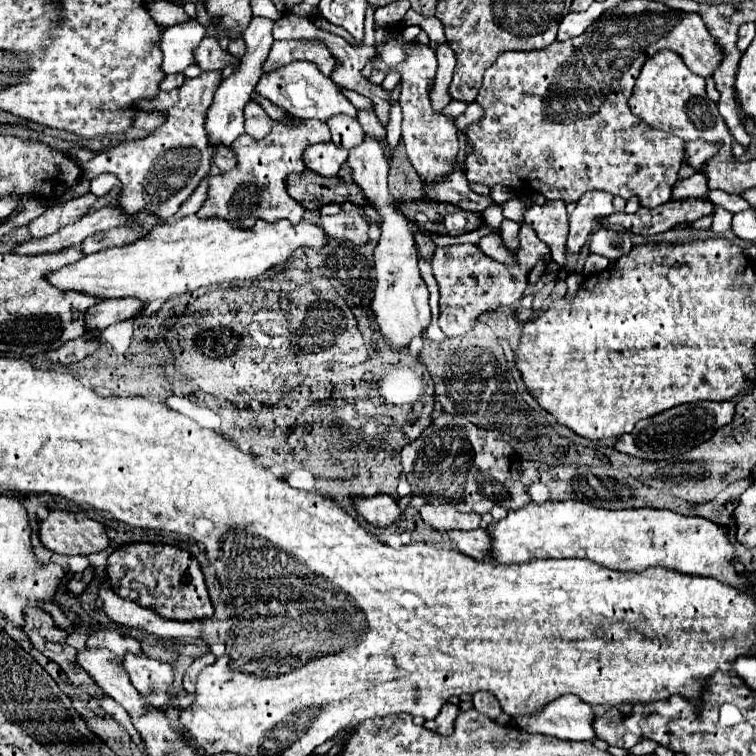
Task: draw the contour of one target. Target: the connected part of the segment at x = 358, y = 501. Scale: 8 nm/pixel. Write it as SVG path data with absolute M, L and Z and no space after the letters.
M376 494L370 498L354 498L354 508L358 510L358 514L380 528L390 526L392 522L402 518L402 510L398 508L398 502L386 494Z

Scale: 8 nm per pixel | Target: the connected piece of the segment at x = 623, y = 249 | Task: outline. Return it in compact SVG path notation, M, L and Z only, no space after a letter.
M598 228L590 238L590 252L606 256L608 260L628 254L632 242L624 230L618 228Z

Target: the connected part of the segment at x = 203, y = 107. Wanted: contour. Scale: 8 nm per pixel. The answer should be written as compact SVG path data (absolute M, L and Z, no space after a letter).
M202 72L196 78L186 78L184 84L172 92L160 92L156 98L148 98L148 102L140 102L144 112L160 112L166 116L166 122L146 138L124 140L92 158L92 176L110 172L122 182L118 198L122 214L136 216L138 212L148 212L160 220L168 220L210 172L212 152L208 150L204 120L220 82L222 72Z

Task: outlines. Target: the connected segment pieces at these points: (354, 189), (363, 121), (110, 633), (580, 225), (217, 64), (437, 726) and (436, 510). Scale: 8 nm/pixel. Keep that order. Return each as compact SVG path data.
M304 170L304 174L290 174L286 190L306 210L320 210L324 204L342 202L352 202L358 208L370 206L356 182L346 182L342 178L324 178L320 174L312 174L312 170Z
M358 110L358 122L360 122L360 126L364 128L364 132L374 134L374 136L380 140L384 154L390 158L390 152L388 152L388 148L386 148L386 130L380 126L376 114L374 114L374 112L366 112L366 110Z
M96 630L88 636L86 642L88 648L106 648L110 652L114 652L120 660L124 660L126 652L134 652L140 654L140 642L128 634L122 634L120 630Z
M598 190L584 194L578 200L576 210L570 214L570 234L568 234L566 248L578 254L580 248L586 244L588 236L600 226L600 220L610 214L614 214L610 194L598 192Z
M206 36L202 38L200 46L194 50L194 64L200 70L224 70L228 64L238 66L238 58L228 54L216 38Z
M446 704L446 706L440 710L440 714L438 714L434 720L424 722L424 726L430 728L430 730L434 730L434 732L438 732L438 734L442 734L442 736L450 736L452 730L454 730L454 720L456 720L458 712L460 712L458 706Z
M424 504L420 508L420 516L434 530L476 530L480 528L480 520L482 520L482 516L476 512L464 514L446 504L442 506Z

